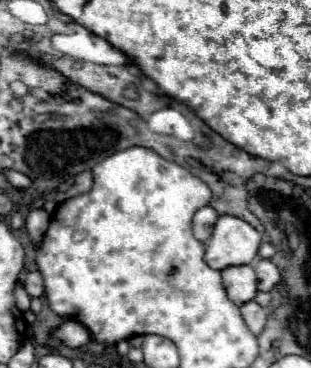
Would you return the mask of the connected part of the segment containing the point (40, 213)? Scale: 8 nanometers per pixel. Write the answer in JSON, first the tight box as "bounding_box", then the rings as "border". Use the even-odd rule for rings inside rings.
{"bounding_box":[26,208,50,244],"border":[[[34,208],[34,210],[28,212],[26,228],[28,228],[32,242],[38,244],[40,238],[44,236],[44,230],[48,230],[48,218],[50,218],[50,214],[44,208]]]}

